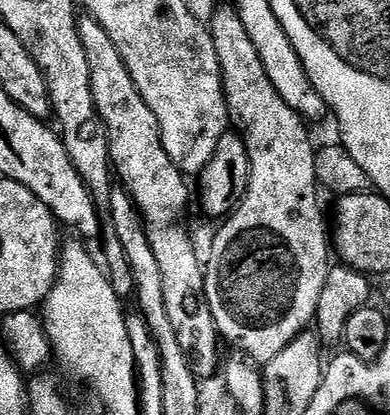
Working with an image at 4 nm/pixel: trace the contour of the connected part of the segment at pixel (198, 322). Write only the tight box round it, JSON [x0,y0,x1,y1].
[78,17,220,380]

